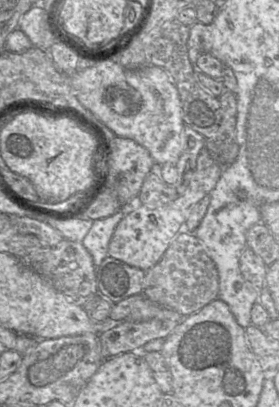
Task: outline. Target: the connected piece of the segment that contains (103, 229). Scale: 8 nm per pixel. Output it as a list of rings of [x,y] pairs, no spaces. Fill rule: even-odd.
[[[120,209],[109,217],[94,220],[89,232],[82,240],[81,243],[91,254],[96,268],[109,256],[108,246],[110,240],[117,225],[126,213],[127,210]]]

